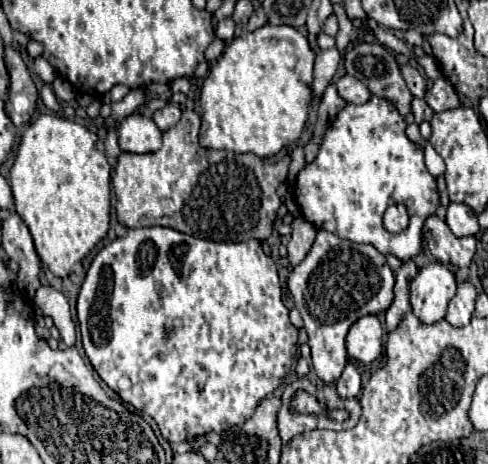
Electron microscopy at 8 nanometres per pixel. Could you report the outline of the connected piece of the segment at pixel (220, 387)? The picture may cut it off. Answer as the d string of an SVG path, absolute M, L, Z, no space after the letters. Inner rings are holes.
M136 228L128 230L124 238L116 238L104 248L98 250L94 256L86 278L80 286L78 300L76 300L76 312L78 312L78 324L82 332L82 346L84 352L98 372L98 376L128 404L132 404L136 410L142 410L148 414L156 424L160 434L168 442L184 442L190 436L196 434L208 434L208 432L222 432L230 426L244 424L252 414L256 404L272 394L288 376L294 364L296 356L296 344L298 344L298 330L292 326L288 318L288 310L282 304L282 288L278 280L278 270L272 260L272 256L266 256L262 250L260 240L246 240L246 242L212 242L212 240L200 240L188 234L182 234L172 228ZM122 378L132 378L132 392L122 384Z

